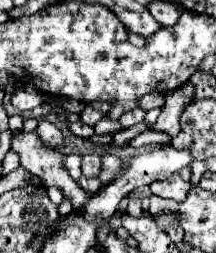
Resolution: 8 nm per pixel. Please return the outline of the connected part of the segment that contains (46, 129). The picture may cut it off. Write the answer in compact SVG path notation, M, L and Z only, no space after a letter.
M39 120L37 134L39 134L39 138L41 138L45 144L49 144L49 146L63 146L63 142L65 142L63 132L47 120Z

